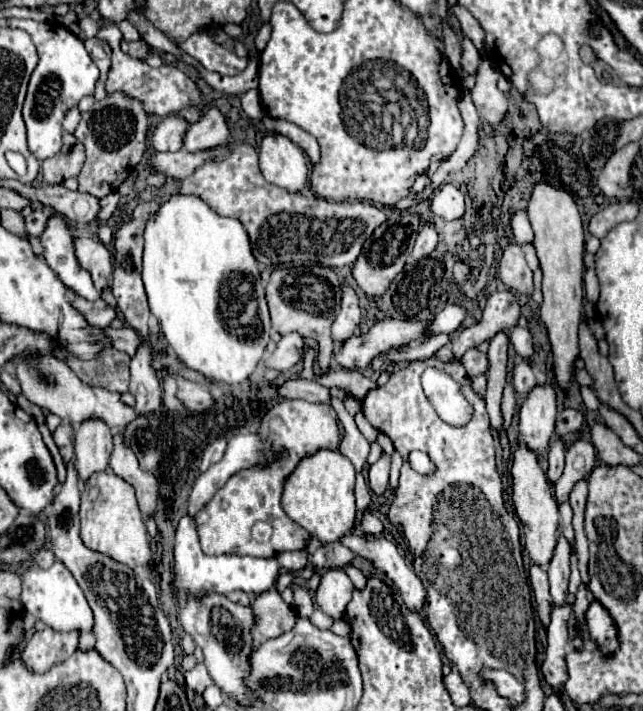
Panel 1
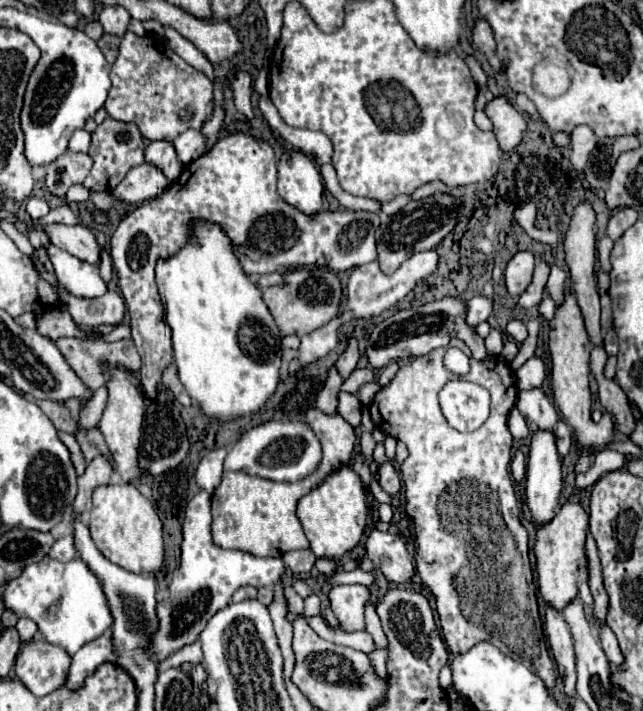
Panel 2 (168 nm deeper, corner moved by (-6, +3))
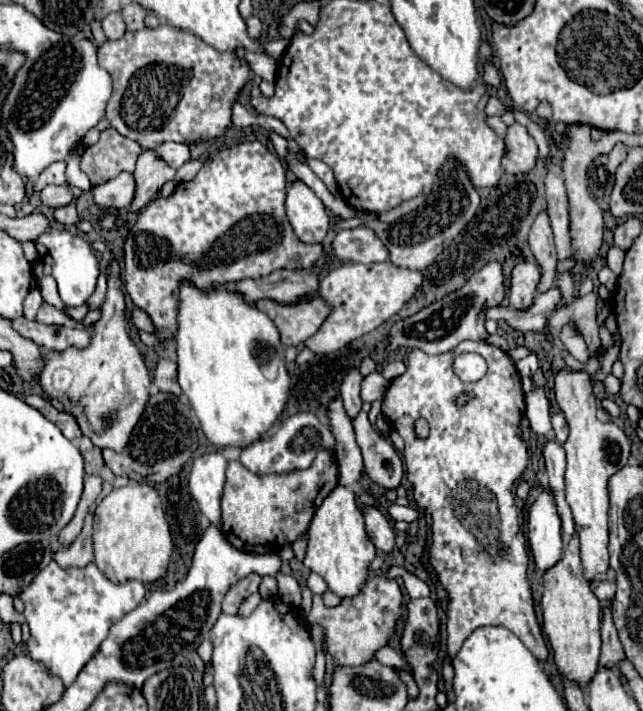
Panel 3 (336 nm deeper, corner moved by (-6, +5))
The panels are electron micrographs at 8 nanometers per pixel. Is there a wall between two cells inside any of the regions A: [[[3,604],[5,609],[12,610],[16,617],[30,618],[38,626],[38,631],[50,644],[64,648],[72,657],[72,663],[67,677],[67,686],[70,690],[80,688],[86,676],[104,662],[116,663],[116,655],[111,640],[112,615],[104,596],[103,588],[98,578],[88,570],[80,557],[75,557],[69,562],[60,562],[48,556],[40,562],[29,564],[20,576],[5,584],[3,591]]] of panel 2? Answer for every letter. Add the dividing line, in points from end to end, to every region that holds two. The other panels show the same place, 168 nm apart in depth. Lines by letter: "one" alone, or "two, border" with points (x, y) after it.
A: two, border (109, 632), (107, 630), (94, 639), (90, 639), (71, 656)

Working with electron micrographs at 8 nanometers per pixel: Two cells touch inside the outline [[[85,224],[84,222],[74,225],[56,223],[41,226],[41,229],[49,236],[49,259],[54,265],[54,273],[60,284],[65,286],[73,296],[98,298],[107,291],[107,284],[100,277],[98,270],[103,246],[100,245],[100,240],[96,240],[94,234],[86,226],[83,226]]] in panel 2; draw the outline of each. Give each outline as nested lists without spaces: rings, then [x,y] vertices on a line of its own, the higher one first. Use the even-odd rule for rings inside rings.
[[[84,222],[74,225],[56,223],[41,226],[41,229],[49,236],[50,243],[55,247],[98,267],[101,262],[100,255],[103,252],[103,246],[100,245],[100,240],[96,240],[94,234],[86,226],[83,226],[85,224]]]
[[[52,243],[48,251],[58,281],[70,294],[81,298],[98,298],[106,293],[107,284],[100,277],[96,265],[81,261]]]

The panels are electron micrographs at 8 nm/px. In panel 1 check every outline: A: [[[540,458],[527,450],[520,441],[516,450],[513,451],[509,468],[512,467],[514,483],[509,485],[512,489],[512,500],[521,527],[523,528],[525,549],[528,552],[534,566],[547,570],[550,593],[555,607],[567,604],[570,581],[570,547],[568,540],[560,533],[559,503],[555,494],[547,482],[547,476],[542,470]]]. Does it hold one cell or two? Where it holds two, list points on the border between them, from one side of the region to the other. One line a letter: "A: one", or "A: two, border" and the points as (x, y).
A: two, border (560, 533), (557, 537), (552, 560), (547, 569)

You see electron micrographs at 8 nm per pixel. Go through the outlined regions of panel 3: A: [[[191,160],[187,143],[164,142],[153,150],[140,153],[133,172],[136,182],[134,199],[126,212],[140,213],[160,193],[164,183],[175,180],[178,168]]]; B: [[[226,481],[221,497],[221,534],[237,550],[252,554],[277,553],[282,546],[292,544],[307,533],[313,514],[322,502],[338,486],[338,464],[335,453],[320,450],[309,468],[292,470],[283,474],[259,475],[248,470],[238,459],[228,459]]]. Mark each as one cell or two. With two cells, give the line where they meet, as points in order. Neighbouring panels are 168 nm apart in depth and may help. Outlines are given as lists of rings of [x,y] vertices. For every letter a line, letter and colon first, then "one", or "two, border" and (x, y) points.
A: two, border (152, 151), (164, 161), (175, 169)
B: one

